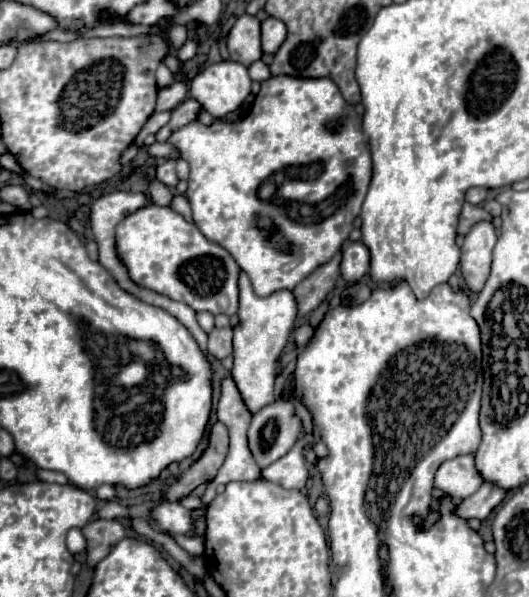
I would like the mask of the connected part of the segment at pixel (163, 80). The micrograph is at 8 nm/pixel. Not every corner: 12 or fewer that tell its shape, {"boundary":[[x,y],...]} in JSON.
{"boundary":[[165,64],[156,71],[157,85],[160,88],[174,83],[174,74]]}

